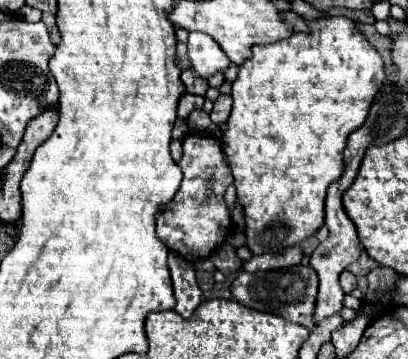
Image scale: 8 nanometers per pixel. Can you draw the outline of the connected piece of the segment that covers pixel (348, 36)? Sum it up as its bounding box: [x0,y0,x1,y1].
[223,16,385,254]

